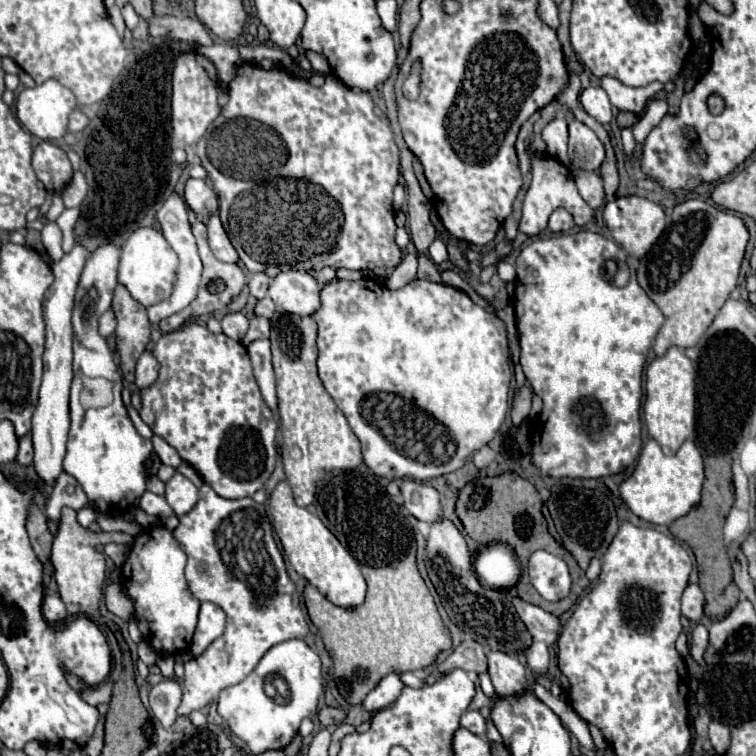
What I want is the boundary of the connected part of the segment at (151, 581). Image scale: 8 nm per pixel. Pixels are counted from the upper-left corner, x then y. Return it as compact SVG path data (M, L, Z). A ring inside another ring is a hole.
M162 526L138 534L130 548L128 560L122 566L120 584L126 588L134 602L134 620L138 622L142 636L158 652L172 654L188 648L196 630L200 602L192 596L188 588L188 582L184 578L184 566L186 554L180 550L170 530Z

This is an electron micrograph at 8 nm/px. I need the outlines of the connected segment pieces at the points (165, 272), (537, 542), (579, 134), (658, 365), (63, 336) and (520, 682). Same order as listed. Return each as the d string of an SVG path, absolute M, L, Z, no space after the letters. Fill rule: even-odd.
M138 228L122 246L120 266L118 266L118 282L128 288L132 298L144 308L166 300L172 294L176 282L176 252L172 252L170 244L164 240L160 230L156 228Z
M504 472L500 476L494 476L494 478L482 478L480 482L478 480L472 480L468 482L460 494L458 494L458 500L456 500L456 514L458 518L462 520L464 524L464 530L466 534L480 542L480 544L490 544L490 542L504 542L508 544L510 548L514 548L520 564L522 564L522 578L520 582L516 584L516 590L518 590L518 596L524 600L524 602L530 602L530 604L538 604L542 606L544 610L560 616L564 614L566 610L572 608L572 604L578 600L578 596L588 588L590 580L584 576L584 570L578 566L578 562L572 558L572 554L556 544L556 540L550 536L548 532L548 524L542 516L542 498L538 494L538 490L534 488L534 484L530 484L528 480L520 478L516 472ZM534 550L548 550L552 554L558 554L566 560L568 568L570 568L570 576L572 576L572 590L570 590L570 596L566 596L564 600L560 600L558 604L550 604L550 602L542 602L542 598L530 588L530 582L528 582L528 576L526 576L526 564L528 564L528 558Z
M570 120L570 142L568 142L568 158L572 170L598 170L604 160L604 146L598 136L582 122Z
M672 346L666 356L656 358L646 368L646 402L644 418L648 434L664 448L664 452L678 452L680 444L694 434L696 424L696 370L682 348Z
M74 246L70 254L66 254L60 262L54 262L54 282L44 296L44 320L46 320L46 350L44 350L44 378L40 386L40 402L32 416L32 444L34 444L34 470L38 478L54 486L58 476L62 474L62 460L66 456L66 440L70 428L68 414L68 394L74 378L72 372L72 308L74 308L74 292L86 264L86 248Z
M488 652L488 674L498 696L522 696L528 690L526 668L504 652Z

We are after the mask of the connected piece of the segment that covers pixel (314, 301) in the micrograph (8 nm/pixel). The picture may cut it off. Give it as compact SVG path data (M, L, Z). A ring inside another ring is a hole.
M280 272L272 278L268 294L278 308L290 314L310 316L320 308L320 288L308 272Z

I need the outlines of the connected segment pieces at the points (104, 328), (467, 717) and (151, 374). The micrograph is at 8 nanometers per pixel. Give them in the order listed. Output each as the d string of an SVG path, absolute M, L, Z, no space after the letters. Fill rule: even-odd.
M112 310L104 312L104 314L100 316L98 324L100 324L100 334L102 334L104 338L108 338L110 334L114 334L114 330L116 330L116 318L114 318L114 312L112 312Z
M478 710L464 712L460 718L460 726L468 728L470 732L474 732L478 736L486 736L486 718Z
M146 350L146 352L138 358L138 364L136 364L136 386L138 386L138 388L152 386L154 380L156 380L156 376L158 376L158 370L160 370L158 360L152 356L150 350Z

